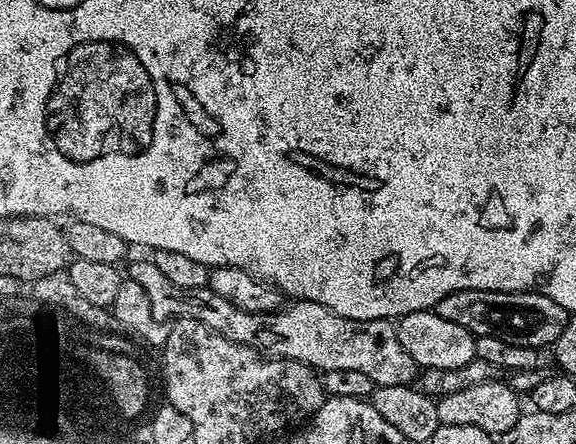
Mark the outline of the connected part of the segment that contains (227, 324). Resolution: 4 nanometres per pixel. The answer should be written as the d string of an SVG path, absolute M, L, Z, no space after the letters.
M150 258L133 260L130 261L130 279L145 286L149 302L153 302L153 314L157 314L159 320L170 321L172 318L188 316L233 342L256 348L264 356L276 360L296 360L320 373L329 370L361 370L361 374L369 374L377 386L411 384L416 379L417 365L409 354L405 354L405 346L401 346L391 320L345 318L329 310L326 304L308 300L295 300L278 312L253 314L237 310L233 302L221 298L221 294L211 288L189 290L173 286L172 280Z

